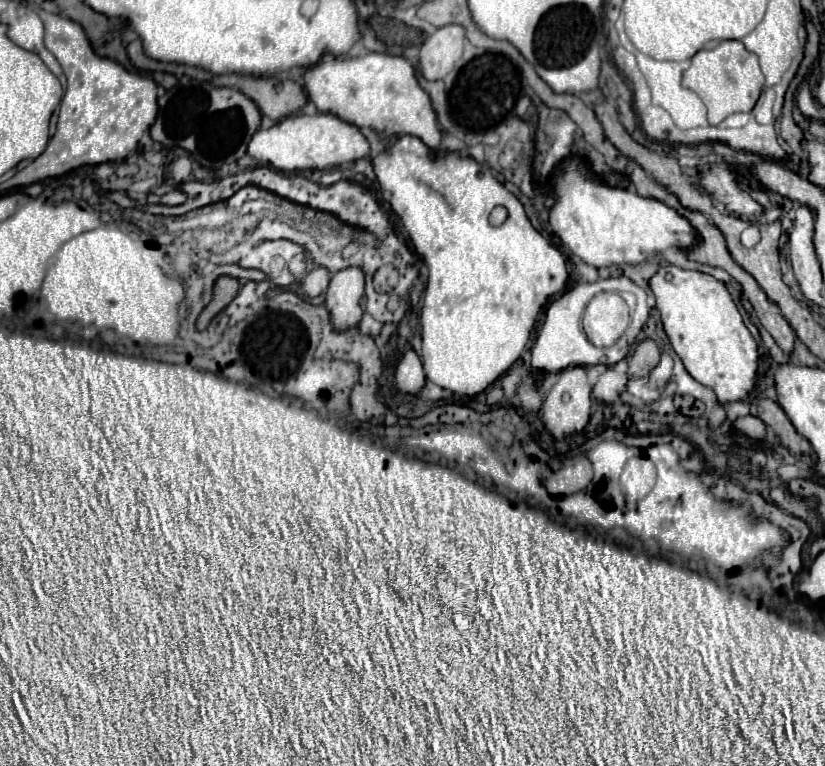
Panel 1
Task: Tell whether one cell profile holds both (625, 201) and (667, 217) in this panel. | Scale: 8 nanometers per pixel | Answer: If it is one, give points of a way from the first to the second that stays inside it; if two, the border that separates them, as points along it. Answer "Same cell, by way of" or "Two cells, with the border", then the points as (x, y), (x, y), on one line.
Same cell, by way of (646, 210)

